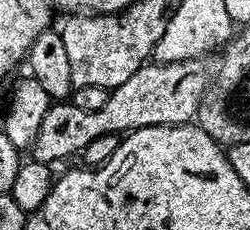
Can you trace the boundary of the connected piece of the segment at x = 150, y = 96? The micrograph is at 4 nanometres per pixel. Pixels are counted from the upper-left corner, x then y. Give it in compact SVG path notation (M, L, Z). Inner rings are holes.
M189 59L179 63L147 62L136 73L132 73L132 77L128 77L128 81L124 81L124 85L113 88L108 101L104 101L103 107L95 111L80 109L80 105L76 105L72 101L51 102L48 113L44 113L44 121L40 121L40 133L36 133L34 138L33 162L57 165L61 159L66 159L69 155L81 156L86 146L104 134L129 133L145 127L173 127L176 123L191 122L197 116L202 95L208 88L208 73L206 77L204 64L202 59Z

